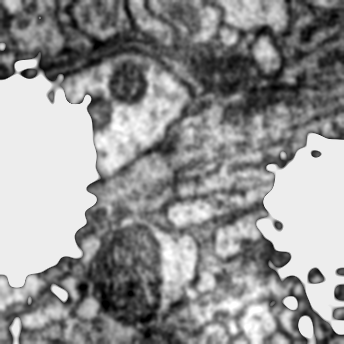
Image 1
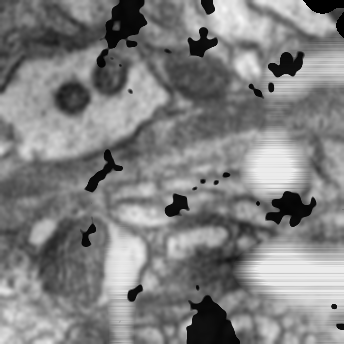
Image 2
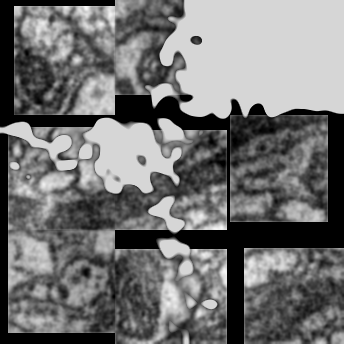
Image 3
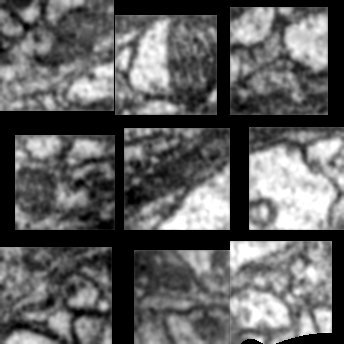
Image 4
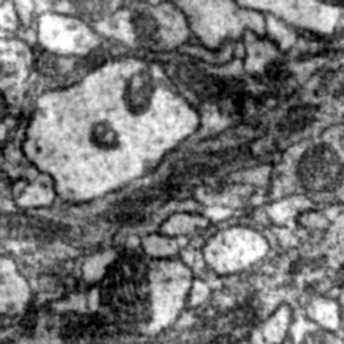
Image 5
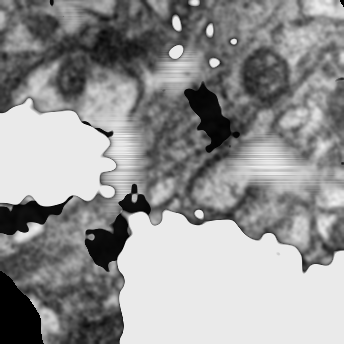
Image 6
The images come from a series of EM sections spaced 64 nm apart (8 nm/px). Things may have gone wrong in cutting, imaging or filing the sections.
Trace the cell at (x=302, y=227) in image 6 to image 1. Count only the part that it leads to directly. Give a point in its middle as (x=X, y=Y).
(x=258, y=323)

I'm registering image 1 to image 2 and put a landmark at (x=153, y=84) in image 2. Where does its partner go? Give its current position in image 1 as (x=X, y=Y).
(x=173, y=82)

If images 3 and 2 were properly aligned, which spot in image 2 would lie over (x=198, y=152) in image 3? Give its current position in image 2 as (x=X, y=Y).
(x=152, y=124)

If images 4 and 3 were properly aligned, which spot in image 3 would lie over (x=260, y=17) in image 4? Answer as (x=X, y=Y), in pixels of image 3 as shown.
(x=69, y=285)

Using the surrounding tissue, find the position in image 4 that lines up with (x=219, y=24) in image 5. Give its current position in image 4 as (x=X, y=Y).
(x=146, y=339)

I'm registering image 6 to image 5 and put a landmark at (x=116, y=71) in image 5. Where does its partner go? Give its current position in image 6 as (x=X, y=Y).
(x=40, y=81)

